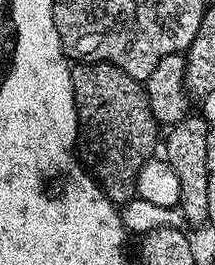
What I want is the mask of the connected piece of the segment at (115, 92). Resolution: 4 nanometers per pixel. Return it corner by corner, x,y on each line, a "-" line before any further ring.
78,62
70,69
72,90
78,115
78,143
76,151
83,168
98,181
102,192
114,205
123,206
138,196
140,170
155,155
154,147
160,144
160,125
153,116
150,100
146,96
143,81
133,80
114,64

